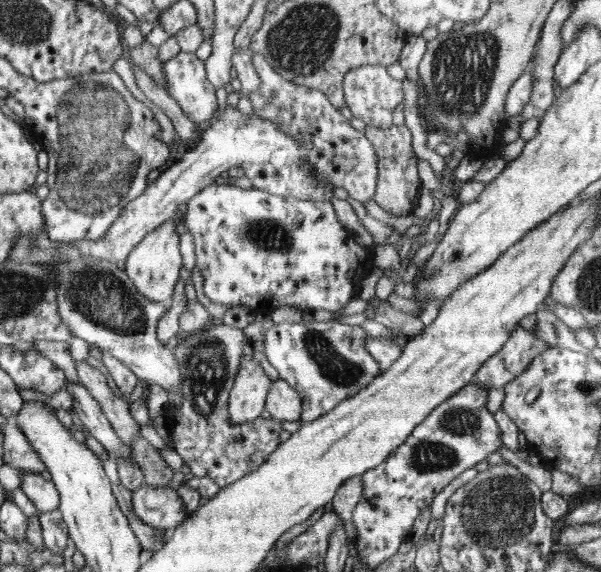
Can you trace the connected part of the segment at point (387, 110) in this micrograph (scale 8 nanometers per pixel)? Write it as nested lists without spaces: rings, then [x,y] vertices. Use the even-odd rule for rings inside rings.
[[[360,66],[344,76],[345,105],[353,117],[364,121],[366,127],[386,129],[393,125],[394,109],[402,101],[403,83],[393,80],[384,66]]]

